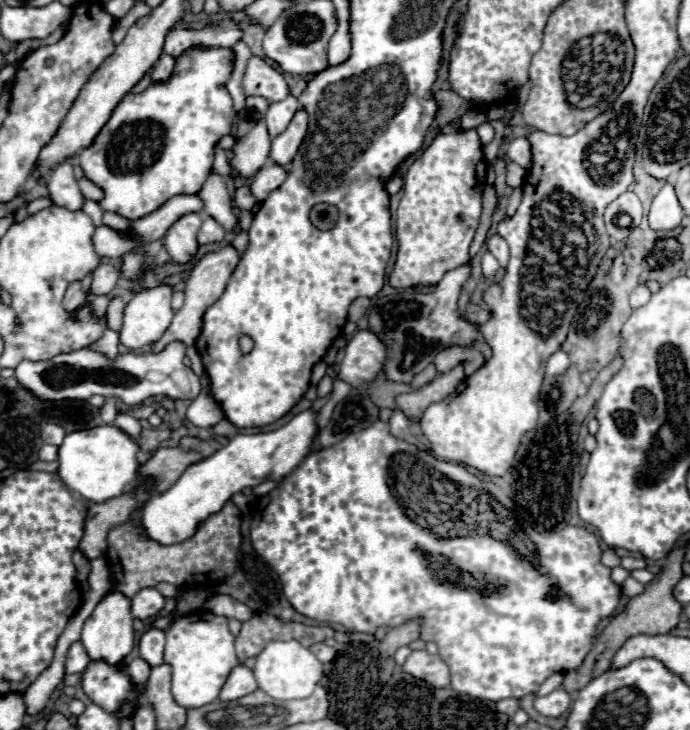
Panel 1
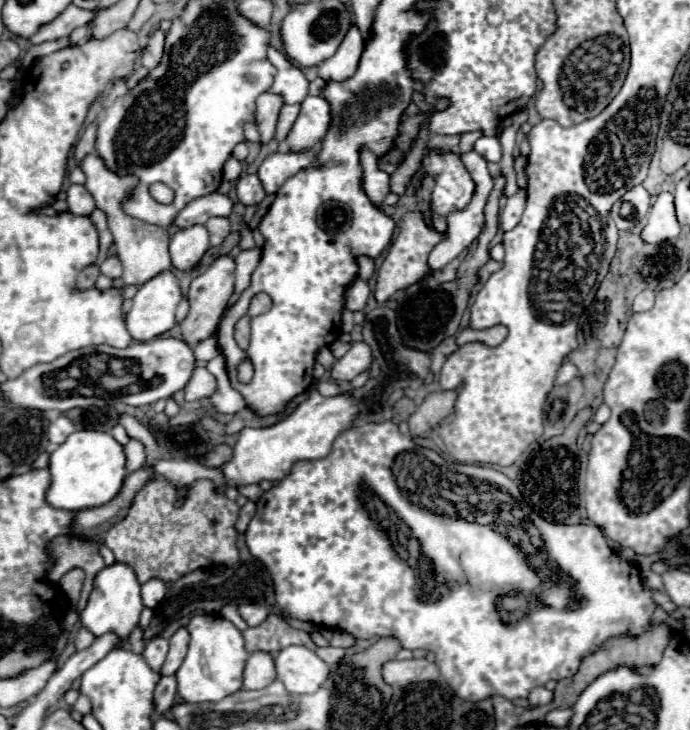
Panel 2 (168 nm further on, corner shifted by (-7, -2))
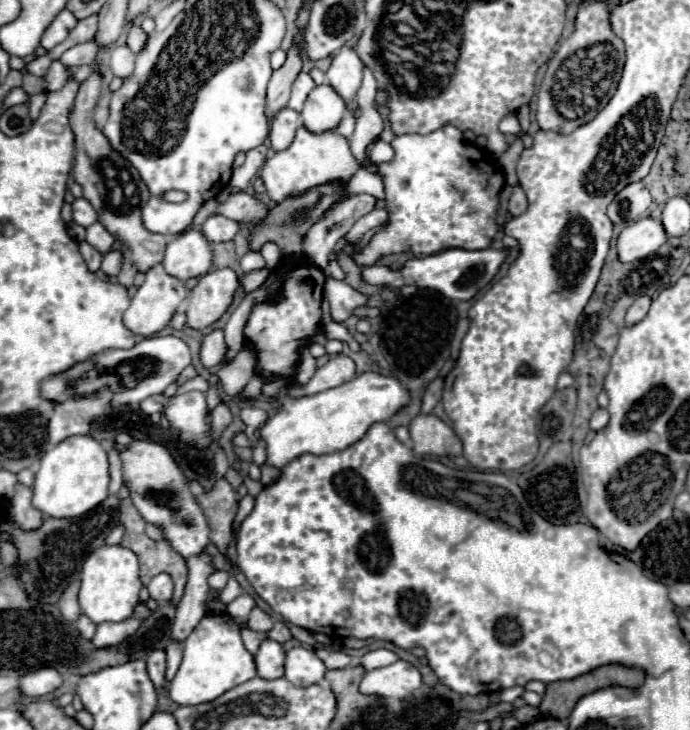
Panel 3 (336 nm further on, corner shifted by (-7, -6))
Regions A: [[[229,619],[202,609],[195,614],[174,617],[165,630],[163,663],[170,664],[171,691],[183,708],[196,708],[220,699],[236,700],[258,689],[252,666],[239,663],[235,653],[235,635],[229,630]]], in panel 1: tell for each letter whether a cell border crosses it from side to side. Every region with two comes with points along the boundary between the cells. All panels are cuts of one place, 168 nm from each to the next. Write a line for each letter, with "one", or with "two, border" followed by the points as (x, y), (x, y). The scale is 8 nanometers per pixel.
A: two, border (239, 663), (227, 676), (218, 694), (219, 698)

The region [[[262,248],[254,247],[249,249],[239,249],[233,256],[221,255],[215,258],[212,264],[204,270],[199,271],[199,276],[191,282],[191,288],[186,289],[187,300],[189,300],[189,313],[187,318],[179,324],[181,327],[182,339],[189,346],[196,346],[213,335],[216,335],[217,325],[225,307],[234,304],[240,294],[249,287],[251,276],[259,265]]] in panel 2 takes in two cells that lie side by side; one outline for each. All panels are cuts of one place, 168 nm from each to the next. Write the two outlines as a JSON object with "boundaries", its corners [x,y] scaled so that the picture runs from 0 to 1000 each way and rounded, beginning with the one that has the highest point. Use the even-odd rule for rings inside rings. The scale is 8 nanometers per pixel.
{"boundaries":[[[[368,338],[355,342],[346,341],[346,351],[341,348],[339,356],[342,359],[342,367],[339,373],[339,401],[330,418],[339,416],[348,403],[361,393],[367,371],[370,371],[371,364],[375,363],[378,345],[380,340]]],[[[338,348],[320,349],[312,353],[307,362],[296,370],[288,371],[288,378],[277,386],[277,395],[270,396],[271,411],[274,411],[274,429],[271,436],[259,444],[262,448],[264,464],[274,474],[284,474],[309,459],[313,459],[314,445],[319,433],[339,401],[342,359]]]]}

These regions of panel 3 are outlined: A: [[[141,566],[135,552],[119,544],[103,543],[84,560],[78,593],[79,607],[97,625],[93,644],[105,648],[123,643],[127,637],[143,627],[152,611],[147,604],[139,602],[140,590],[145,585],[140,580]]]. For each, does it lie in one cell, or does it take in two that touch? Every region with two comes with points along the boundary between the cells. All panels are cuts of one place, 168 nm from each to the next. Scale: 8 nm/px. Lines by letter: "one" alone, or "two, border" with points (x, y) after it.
A: two, border (137, 600), (133, 611), (125, 619), (121, 621), (106, 621), (97, 625)

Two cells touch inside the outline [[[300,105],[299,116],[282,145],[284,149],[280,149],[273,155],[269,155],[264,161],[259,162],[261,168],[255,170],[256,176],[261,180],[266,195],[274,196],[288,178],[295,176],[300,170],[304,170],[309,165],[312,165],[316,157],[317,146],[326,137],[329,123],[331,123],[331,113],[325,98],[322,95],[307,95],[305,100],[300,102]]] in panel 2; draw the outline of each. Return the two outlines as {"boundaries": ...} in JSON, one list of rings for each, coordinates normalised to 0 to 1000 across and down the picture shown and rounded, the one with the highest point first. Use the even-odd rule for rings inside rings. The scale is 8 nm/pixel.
{"boundaries":[[[[445,130],[435,144],[433,159],[409,199],[416,208],[443,208],[459,203],[480,168],[477,142],[467,130]]],[[[459,203],[443,208],[416,208],[406,204],[375,222],[378,230],[371,232],[370,237],[378,247],[386,267],[397,268],[417,244],[452,226],[458,207]]]]}

